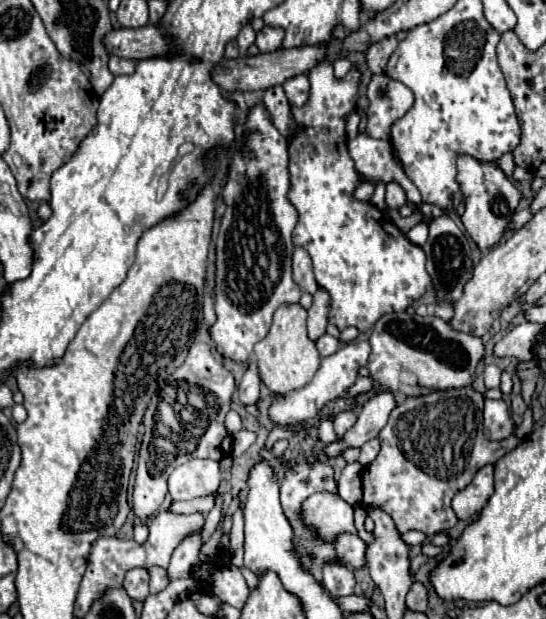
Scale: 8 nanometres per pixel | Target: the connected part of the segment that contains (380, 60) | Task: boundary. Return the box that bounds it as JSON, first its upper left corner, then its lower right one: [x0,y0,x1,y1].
[367,36,397,74]

